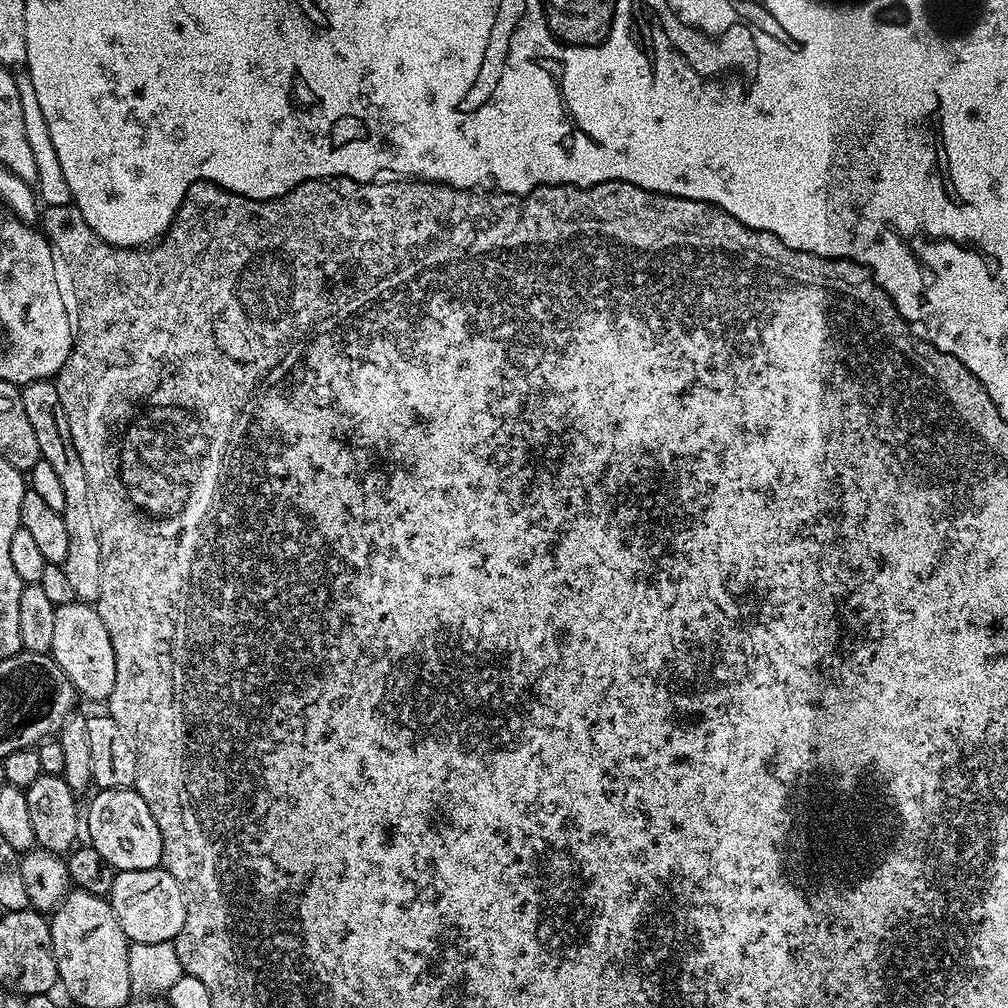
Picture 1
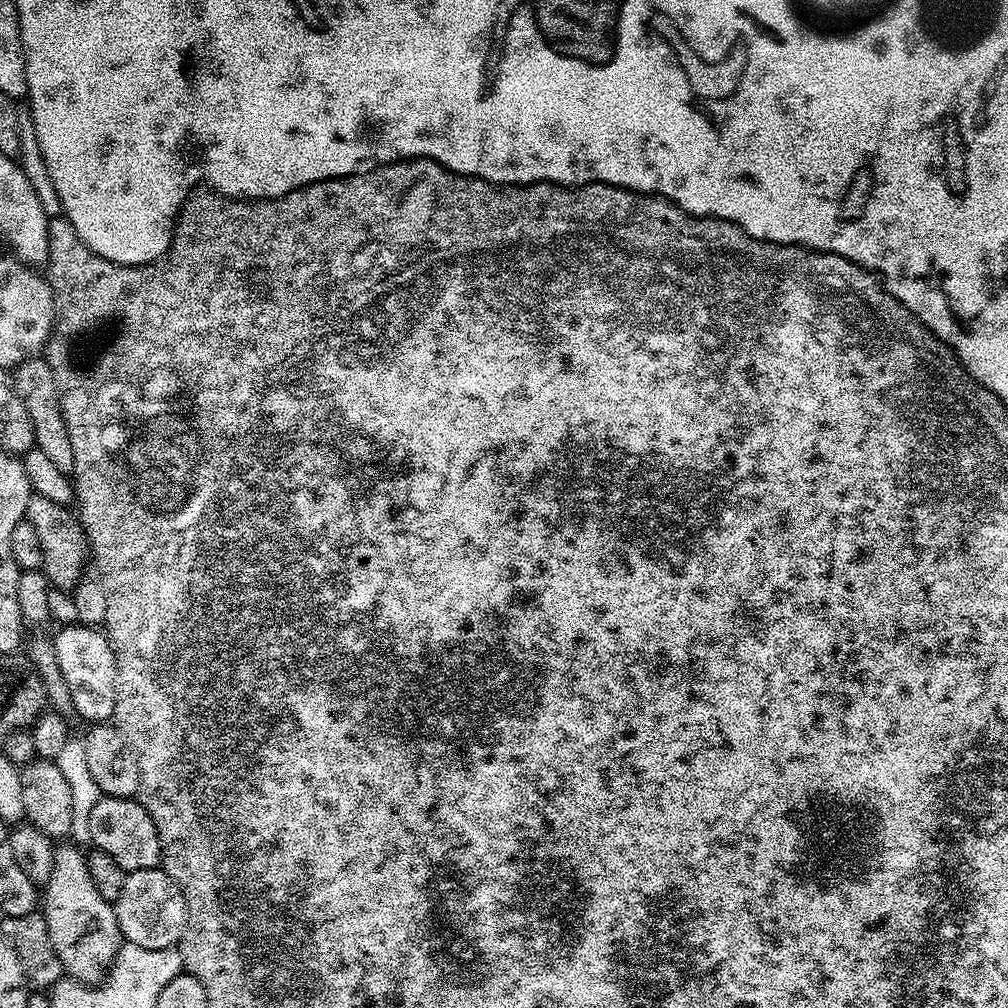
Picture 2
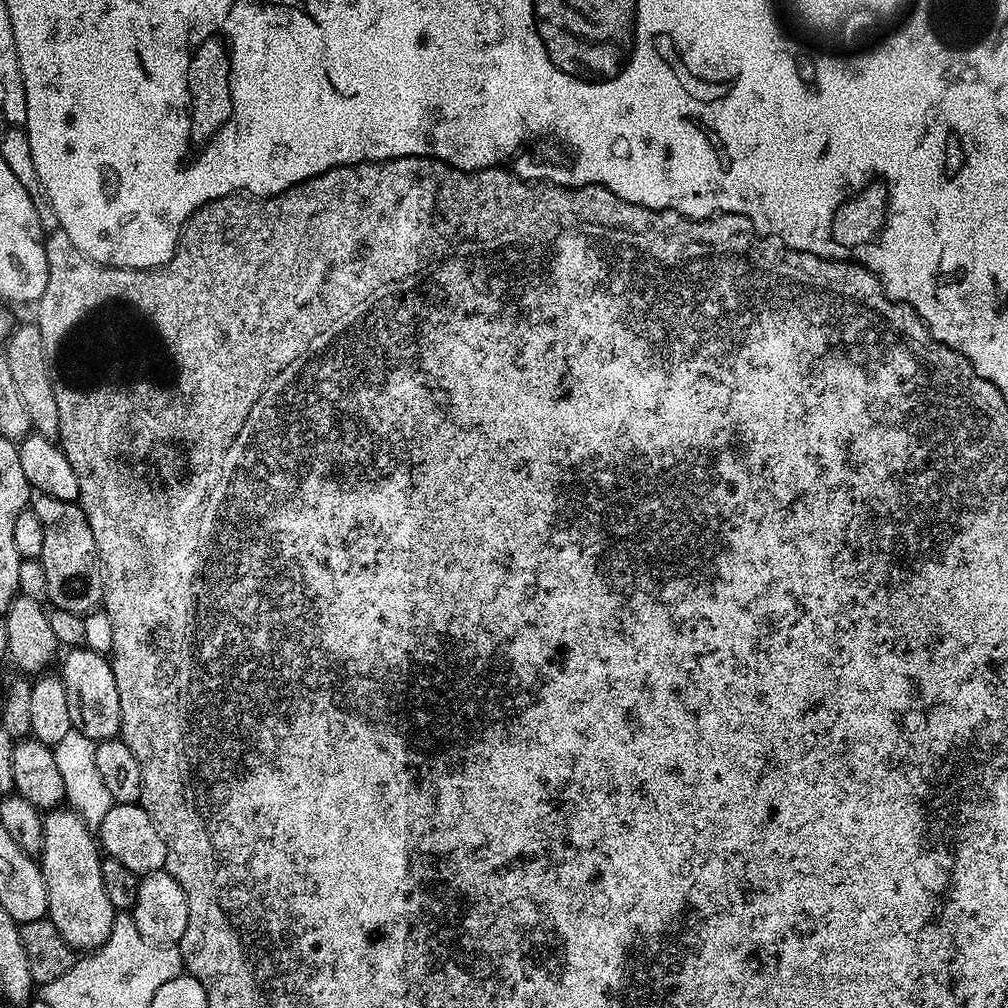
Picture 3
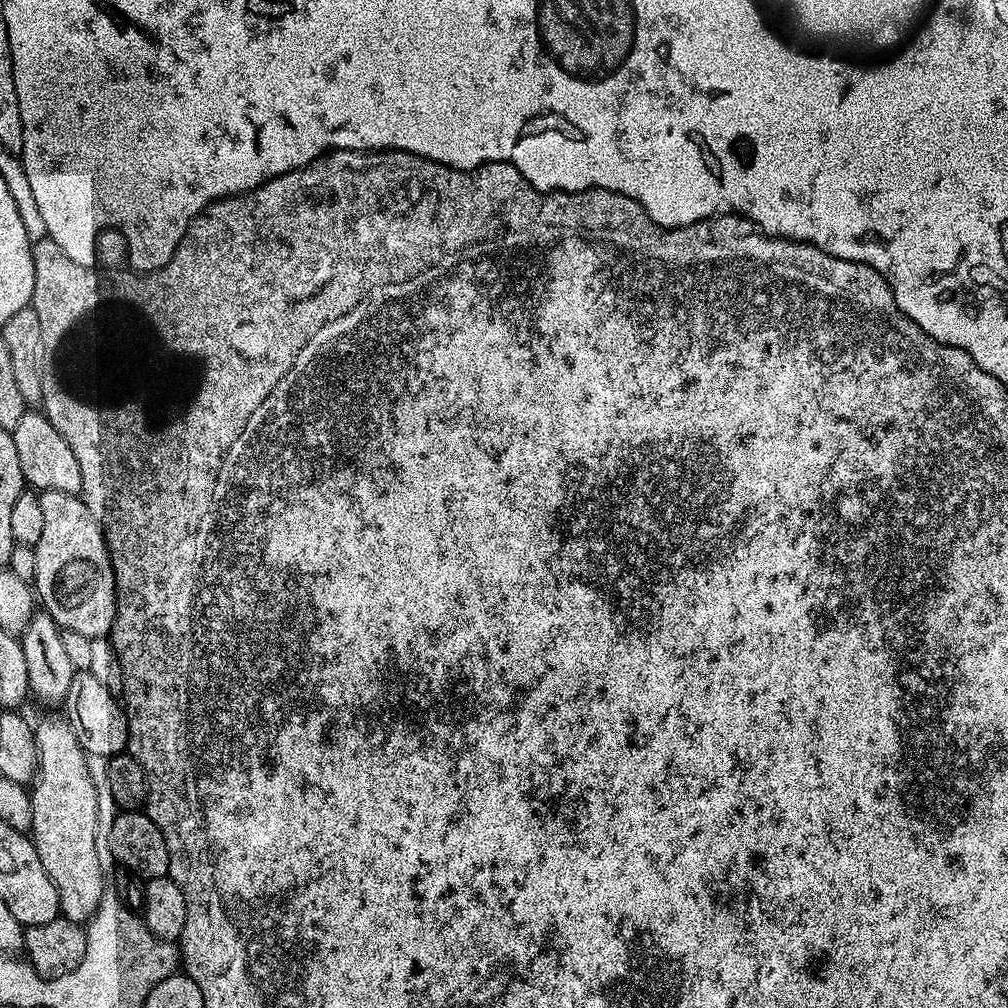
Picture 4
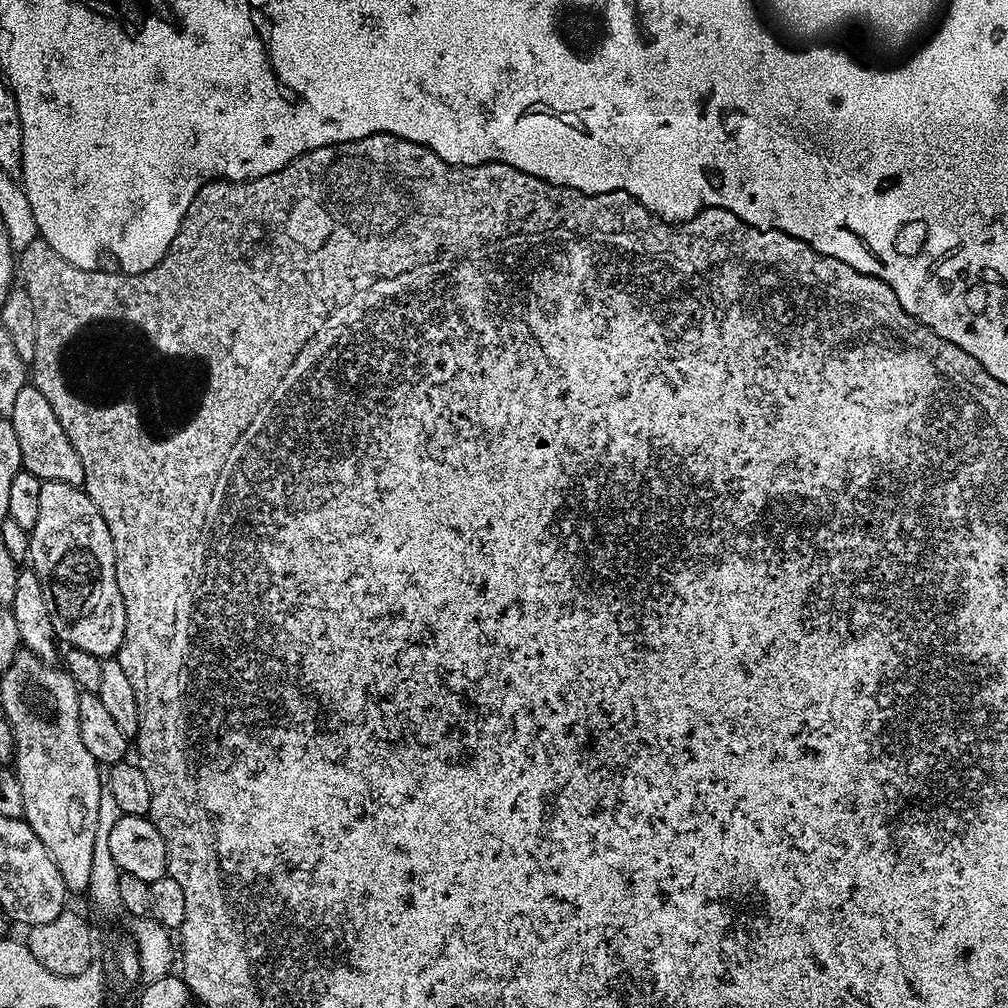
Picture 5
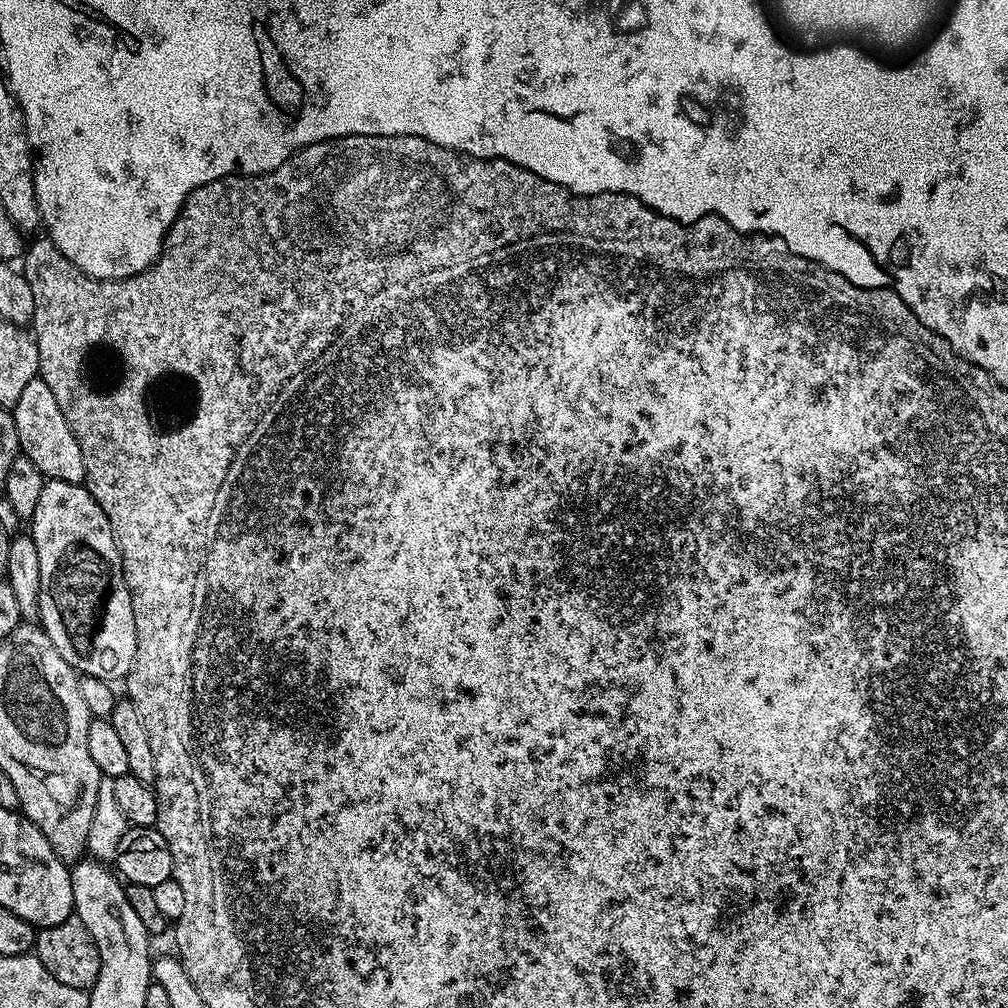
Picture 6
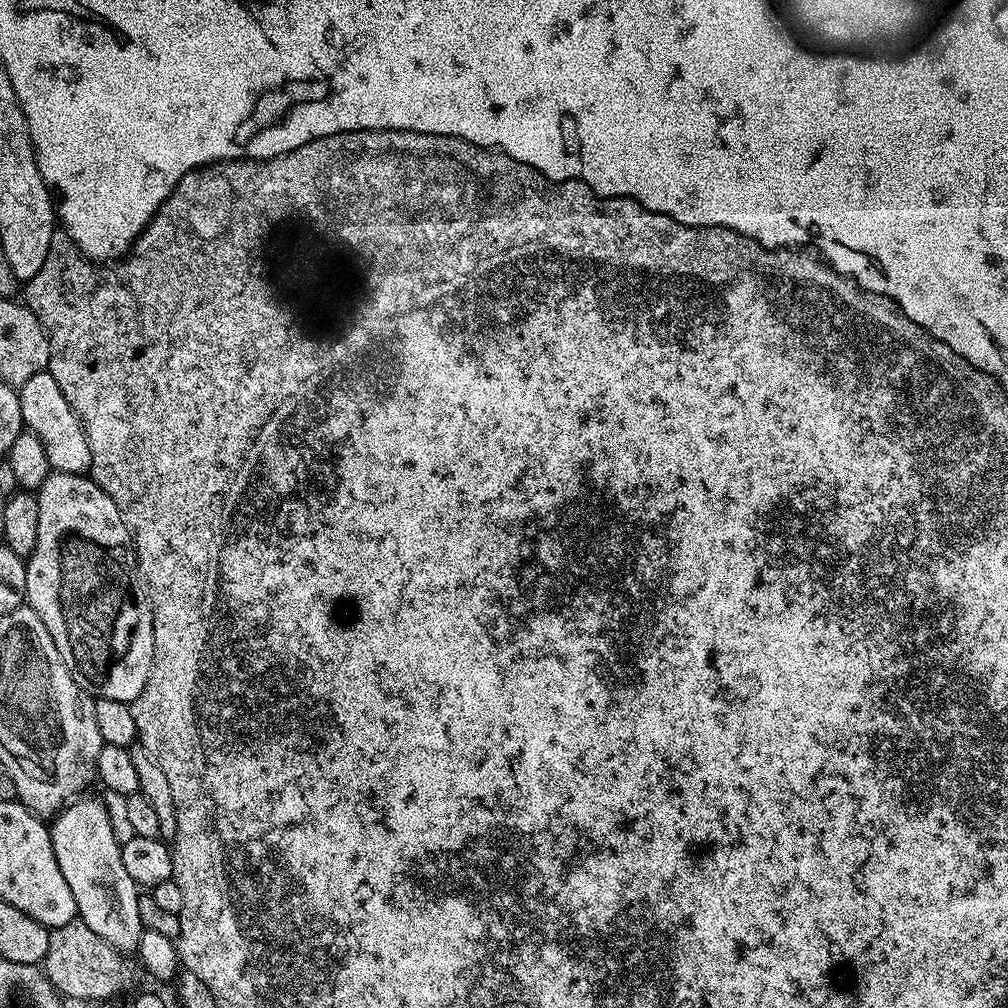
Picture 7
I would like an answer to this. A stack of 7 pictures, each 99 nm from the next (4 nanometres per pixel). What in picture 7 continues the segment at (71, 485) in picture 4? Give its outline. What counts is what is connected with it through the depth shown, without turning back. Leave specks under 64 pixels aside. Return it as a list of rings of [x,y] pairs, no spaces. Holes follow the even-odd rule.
[[[45,370],[34,374],[34,378],[30,378],[18,391],[24,427],[38,438],[38,442],[46,450],[52,471],[85,475],[92,466],[90,442],[76,411],[70,406],[70,402],[66,402],[66,394],[62,394],[58,382],[54,382],[51,374]]]

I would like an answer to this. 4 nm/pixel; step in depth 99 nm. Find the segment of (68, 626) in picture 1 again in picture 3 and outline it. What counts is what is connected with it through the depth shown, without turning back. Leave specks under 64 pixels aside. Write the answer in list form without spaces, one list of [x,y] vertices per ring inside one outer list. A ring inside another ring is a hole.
[[[87,646],[73,647],[64,653],[64,665],[58,669],[58,675],[66,686],[72,727],[97,742],[117,739],[120,734],[120,703],[111,659],[105,653],[95,652]]]

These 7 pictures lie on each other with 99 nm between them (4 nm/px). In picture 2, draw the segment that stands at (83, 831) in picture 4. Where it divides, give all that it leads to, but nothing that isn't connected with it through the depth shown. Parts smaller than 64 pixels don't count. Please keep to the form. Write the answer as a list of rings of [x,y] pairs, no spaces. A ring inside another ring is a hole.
[[[68,842],[61,843],[54,854],[54,870],[50,878],[42,885],[42,915],[46,918],[46,930],[50,934],[50,946],[54,946],[54,954],[58,954],[58,962],[62,962],[65,973],[81,984],[93,986],[100,983],[108,975],[114,958],[122,943],[120,927],[113,901],[102,898],[90,878],[90,866],[87,855],[76,848],[71,848]]]

